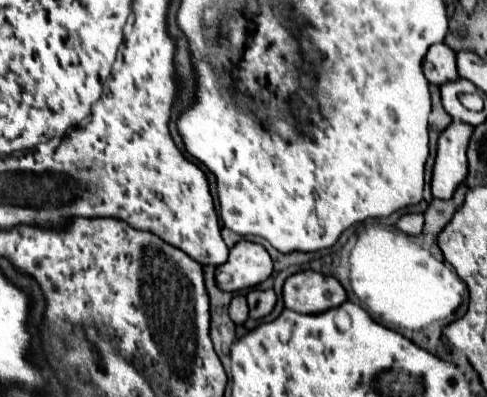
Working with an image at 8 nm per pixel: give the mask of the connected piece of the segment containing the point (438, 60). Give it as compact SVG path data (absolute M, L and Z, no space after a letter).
M444 42L430 46L428 54L424 56L422 68L424 68L428 82L436 86L442 86L444 82L452 82L458 78L456 54Z

